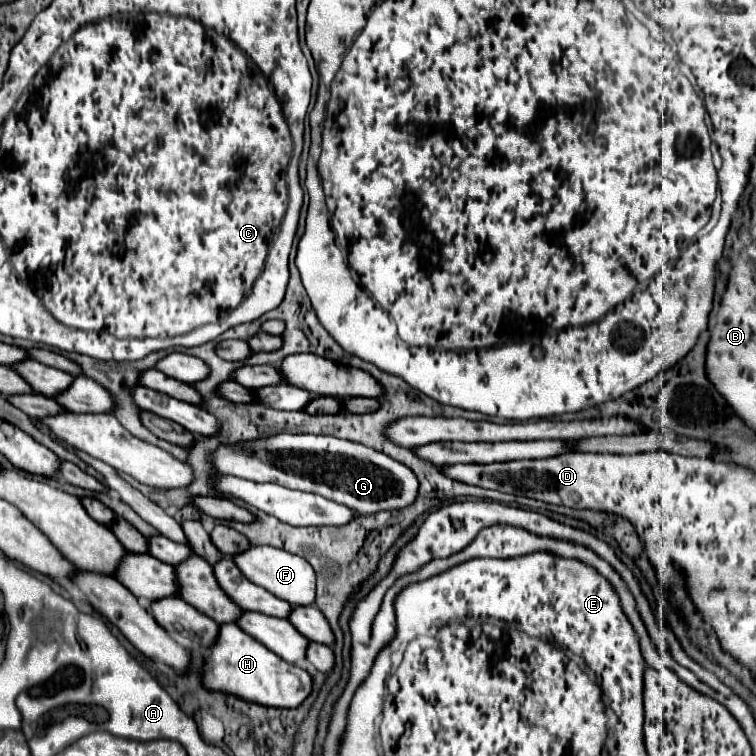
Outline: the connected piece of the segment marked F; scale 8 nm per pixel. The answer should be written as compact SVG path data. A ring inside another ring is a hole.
M257 545L257 547L245 549L243 553L231 555L229 559L233 559L233 563L241 569L241 573L249 581L253 581L255 585L261 585L263 589L267 589L275 597L285 599L293 607L311 605L315 601L315 571L299 555L293 555L289 551L283 551L283 549L269 547L269 545Z

